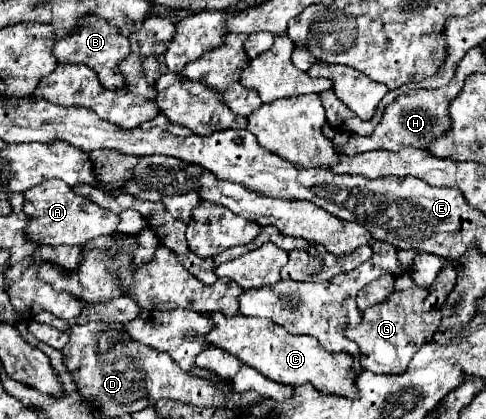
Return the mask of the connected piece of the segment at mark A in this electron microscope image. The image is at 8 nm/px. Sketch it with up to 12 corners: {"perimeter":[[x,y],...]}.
{"perimeter":[[63,180],[23,192],[27,240],[77,244],[115,234],[119,216]]}

